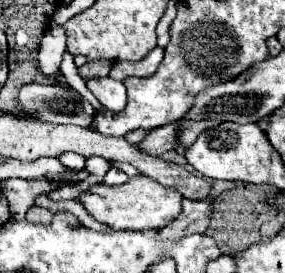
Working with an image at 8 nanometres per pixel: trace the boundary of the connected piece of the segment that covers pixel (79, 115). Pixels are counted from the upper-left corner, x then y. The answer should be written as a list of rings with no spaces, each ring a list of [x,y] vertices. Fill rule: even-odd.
[[[28,84],[20,90],[18,96],[22,108],[28,112],[28,118],[38,118],[42,122],[54,122],[54,124],[76,124],[76,126],[90,126],[94,118],[94,108],[78,96],[70,88],[62,86],[42,86],[42,84]]]

